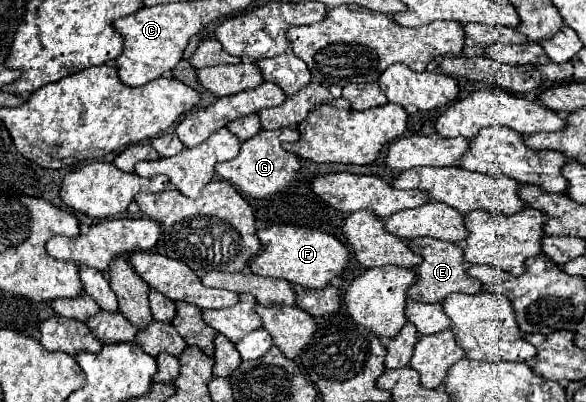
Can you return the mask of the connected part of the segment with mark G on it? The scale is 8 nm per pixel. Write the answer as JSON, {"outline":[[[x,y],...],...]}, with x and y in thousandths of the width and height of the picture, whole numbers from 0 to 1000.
{"outline":[[[497,318],[445,323],[428,348],[418,348],[411,358],[408,388],[401,388],[391,403],[370,403],[367,428],[381,448],[404,463],[415,483],[425,483],[432,493],[452,493],[452,488],[473,483],[473,478],[486,473],[503,448],[503,438],[507,438],[507,428],[514,418],[510,388],[483,373],[483,363],[480,363],[483,353],[507,353],[507,343],[510,343],[510,328],[497,323]]]}

